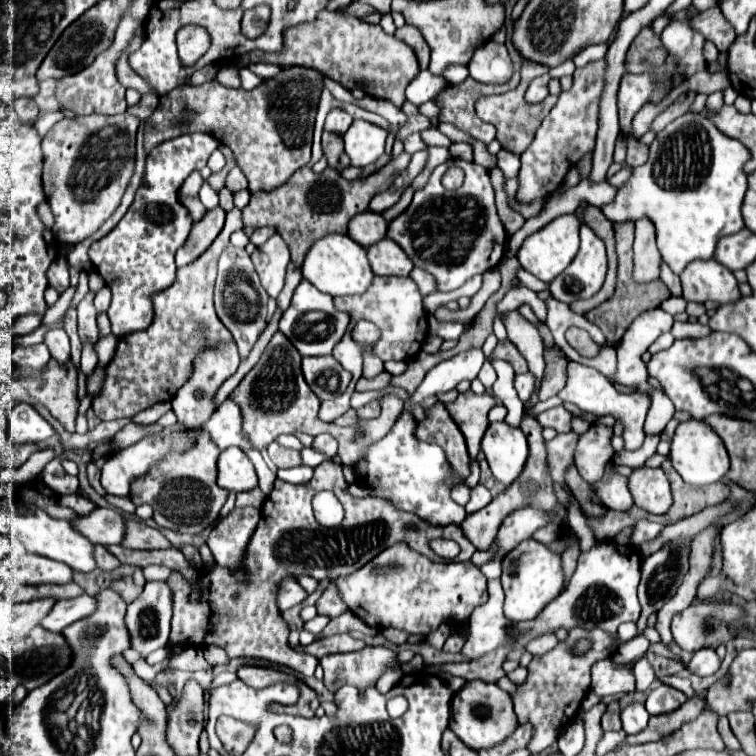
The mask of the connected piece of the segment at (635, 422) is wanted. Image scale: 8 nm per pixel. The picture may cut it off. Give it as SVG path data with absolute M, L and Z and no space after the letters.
M568 362L566 368L566 386L560 390L560 398L564 402L572 402L576 404L580 410L584 412L594 412L594 414L610 414L618 420L622 420L624 424L624 448L626 450L638 450L644 442L644 420L650 408L650 398L646 398L646 394L618 394L614 384L604 376L598 374L598 370L590 368L590 366L582 366L578 362Z

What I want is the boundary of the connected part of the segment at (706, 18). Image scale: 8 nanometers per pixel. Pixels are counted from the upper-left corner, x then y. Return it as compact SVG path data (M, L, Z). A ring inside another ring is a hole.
M710 8L710 10L704 10L696 16L692 16L690 24L692 24L692 28L700 30L706 40L714 42L720 52L726 52L728 46L736 38L734 30L730 28L730 22L726 22L720 8Z

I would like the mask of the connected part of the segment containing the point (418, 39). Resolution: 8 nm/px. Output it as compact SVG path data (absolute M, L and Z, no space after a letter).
M406 24L406 26L402 26L402 28L396 30L396 38L404 40L416 52L416 58L418 58L420 68L426 70L428 68L428 62L430 62L430 48L428 48L424 36L420 34L420 30Z

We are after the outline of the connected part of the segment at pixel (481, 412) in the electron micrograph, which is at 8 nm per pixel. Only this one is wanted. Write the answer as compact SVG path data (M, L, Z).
M472 390L458 394L458 398L450 404L444 404L450 412L452 420L458 424L460 432L466 438L470 458L476 458L480 452L480 440L482 434L488 428L488 412L492 406L496 406L494 396L488 392L474 394Z

